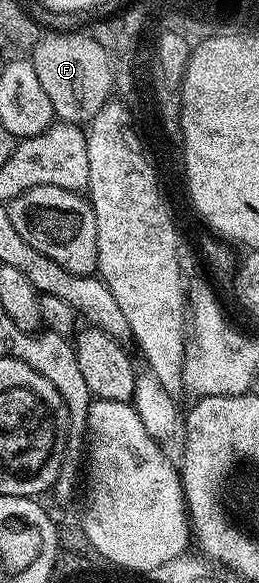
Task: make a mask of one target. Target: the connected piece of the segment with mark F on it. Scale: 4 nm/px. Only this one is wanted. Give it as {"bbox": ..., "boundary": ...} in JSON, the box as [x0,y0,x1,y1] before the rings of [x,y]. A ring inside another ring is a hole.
{"bbox":[34,37,109,127],"boundary":[[[80,37],[50,38],[39,46],[34,66],[59,122],[82,127],[98,114],[109,89],[109,73],[102,50],[94,42]]]}

